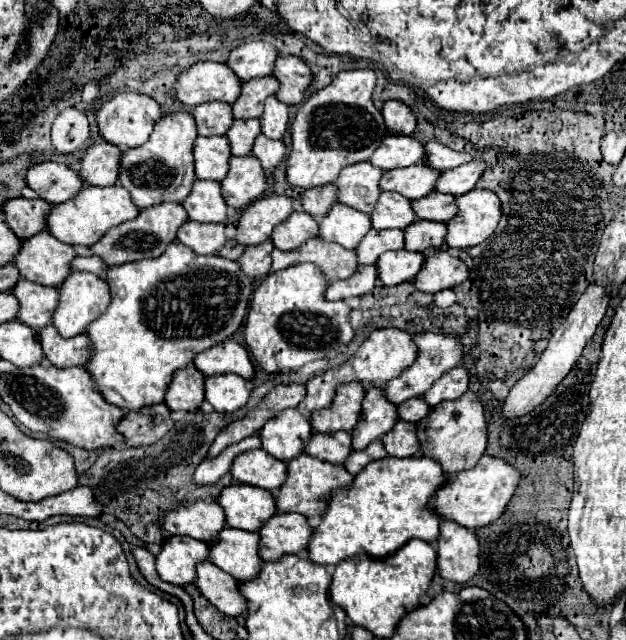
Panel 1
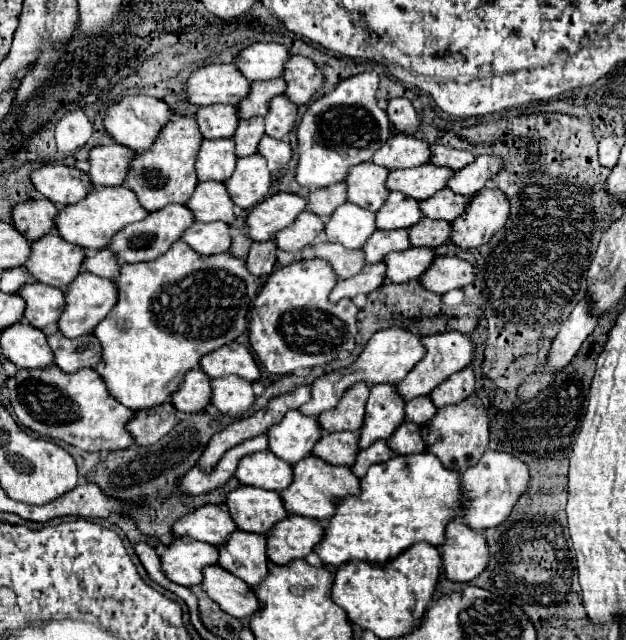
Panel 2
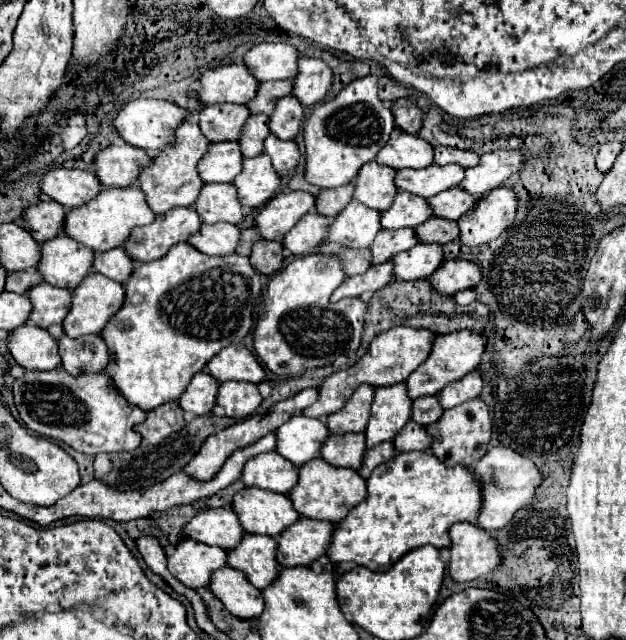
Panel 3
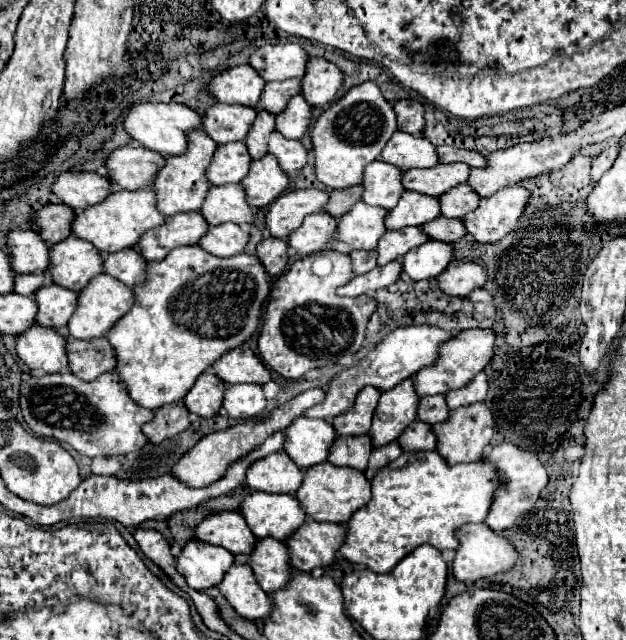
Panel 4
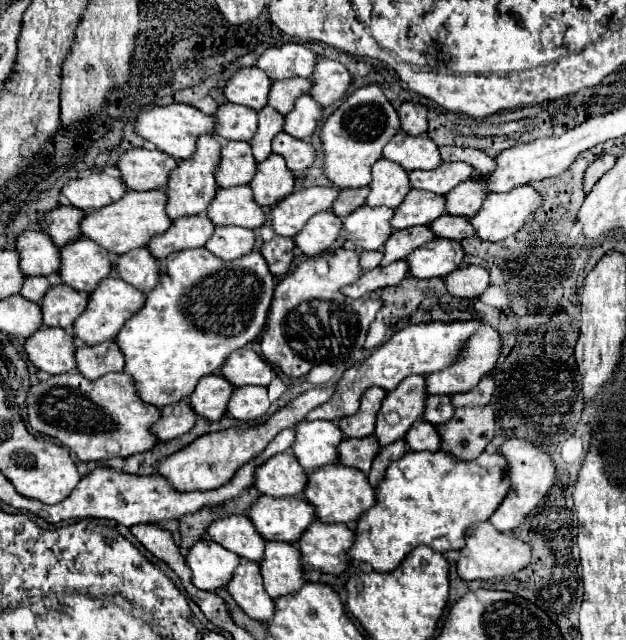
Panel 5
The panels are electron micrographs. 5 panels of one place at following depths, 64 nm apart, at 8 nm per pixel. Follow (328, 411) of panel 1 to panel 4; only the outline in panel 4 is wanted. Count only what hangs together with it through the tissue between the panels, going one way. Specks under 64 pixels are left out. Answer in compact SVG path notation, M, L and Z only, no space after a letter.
M364 386L358 392L352 408L348 408L348 412L342 412L340 416L336 416L332 420L332 426L334 426L336 434L350 434L350 436L368 434L370 422L372 422L372 416L374 416L374 408L378 404L378 398L380 398L378 388Z

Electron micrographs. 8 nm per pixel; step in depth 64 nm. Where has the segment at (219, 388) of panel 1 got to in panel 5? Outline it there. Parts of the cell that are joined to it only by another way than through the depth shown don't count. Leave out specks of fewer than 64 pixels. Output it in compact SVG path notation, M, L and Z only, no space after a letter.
M244 386L236 388L228 400L228 414L236 420L256 420L268 412L270 400L266 388Z

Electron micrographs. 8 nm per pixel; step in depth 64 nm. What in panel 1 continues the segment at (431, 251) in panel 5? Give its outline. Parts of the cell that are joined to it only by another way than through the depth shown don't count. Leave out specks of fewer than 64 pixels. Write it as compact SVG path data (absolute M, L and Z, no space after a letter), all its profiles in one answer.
M408 250L384 252L376 260L378 280L384 286L396 286L402 282L410 282L422 268L422 262L424 262L424 254L420 252L408 252Z

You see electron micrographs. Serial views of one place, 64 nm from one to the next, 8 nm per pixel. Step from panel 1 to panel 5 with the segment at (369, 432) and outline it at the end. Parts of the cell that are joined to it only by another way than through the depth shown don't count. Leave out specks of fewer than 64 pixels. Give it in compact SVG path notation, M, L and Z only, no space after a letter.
M408 376L398 384L396 390L388 392L376 416L374 436L380 440L380 446L388 446L400 440L408 432L408 428L418 418L422 418L424 404L424 376Z

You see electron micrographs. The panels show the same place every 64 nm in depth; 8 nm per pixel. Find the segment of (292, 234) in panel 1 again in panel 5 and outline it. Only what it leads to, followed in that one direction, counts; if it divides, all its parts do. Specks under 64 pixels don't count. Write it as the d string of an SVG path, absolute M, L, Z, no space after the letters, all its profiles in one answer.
M320 212L308 220L306 228L294 236L294 244L306 254L316 256L324 254L332 248L334 240L338 238L338 232L342 228L342 220L334 212Z

